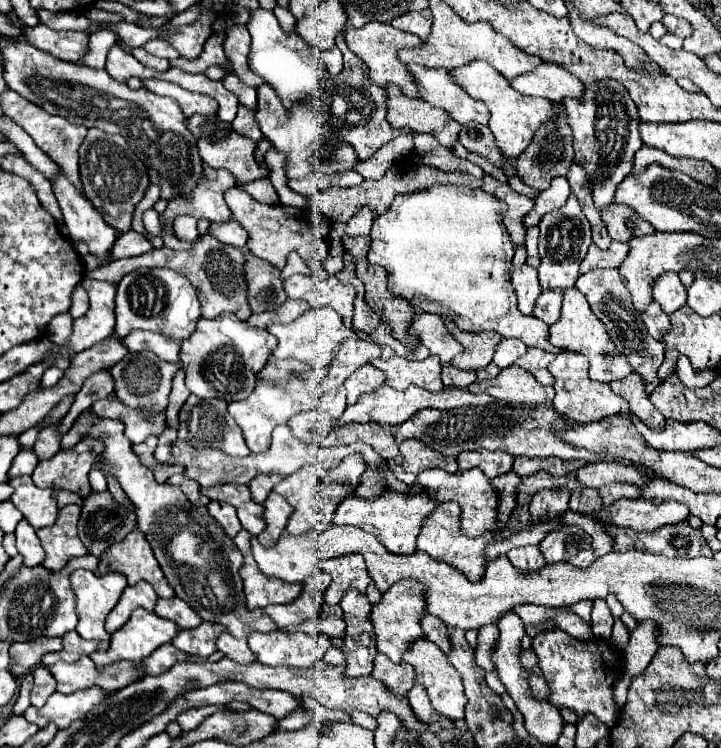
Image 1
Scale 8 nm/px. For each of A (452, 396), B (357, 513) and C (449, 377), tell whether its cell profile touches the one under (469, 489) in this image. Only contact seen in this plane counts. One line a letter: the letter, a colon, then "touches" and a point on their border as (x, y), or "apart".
A: apart
B: touches (429, 496)
C: apart

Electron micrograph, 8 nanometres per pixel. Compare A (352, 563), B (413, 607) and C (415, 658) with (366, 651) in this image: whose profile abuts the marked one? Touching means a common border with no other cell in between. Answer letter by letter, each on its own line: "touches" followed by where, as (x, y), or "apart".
A: touches (351, 588)
B: touches (373, 628)
C: apart

